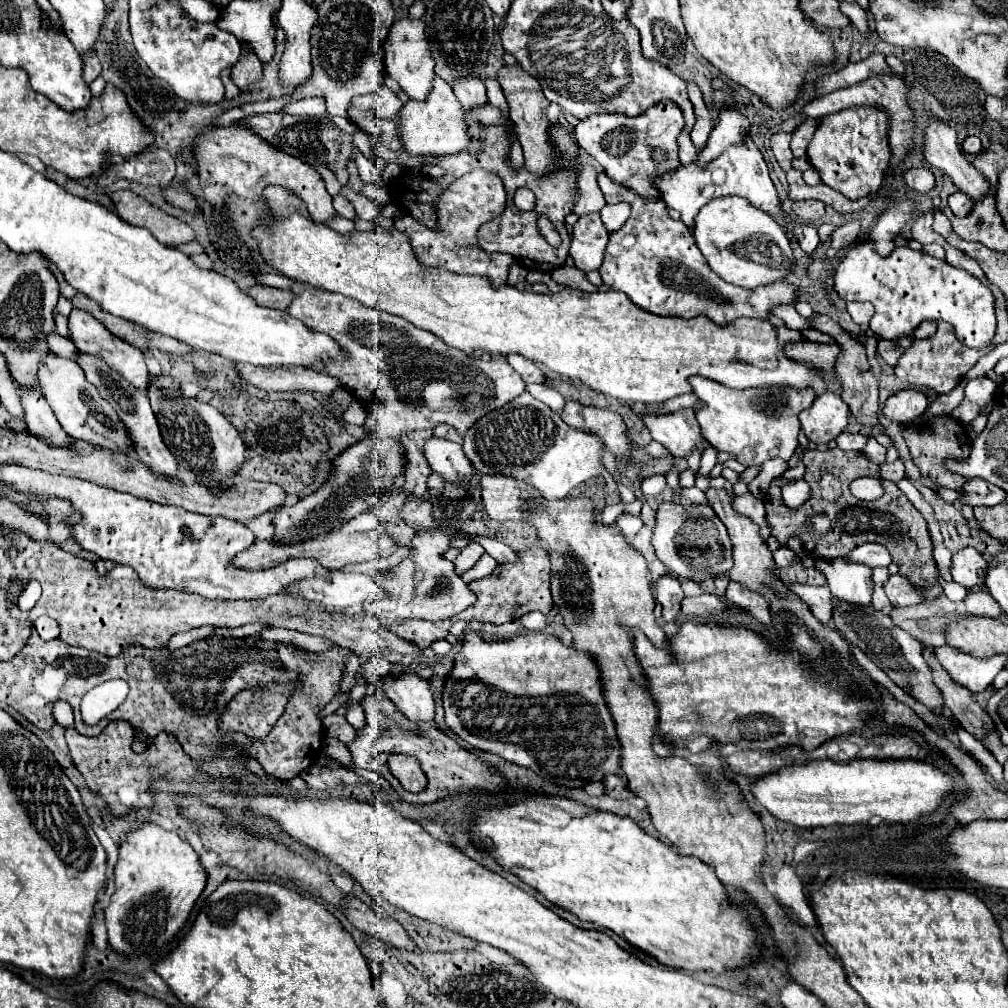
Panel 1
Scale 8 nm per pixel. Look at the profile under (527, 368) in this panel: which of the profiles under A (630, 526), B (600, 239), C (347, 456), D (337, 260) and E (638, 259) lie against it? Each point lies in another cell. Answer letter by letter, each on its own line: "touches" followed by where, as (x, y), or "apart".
A: apart
B: apart
C: touches (515, 370)
D: touches (526, 358)
E: apart

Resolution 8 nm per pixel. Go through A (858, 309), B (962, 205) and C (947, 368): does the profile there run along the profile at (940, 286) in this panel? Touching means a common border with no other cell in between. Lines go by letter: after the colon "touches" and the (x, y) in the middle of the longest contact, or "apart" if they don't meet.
A: touches (865, 301)
B: apart
C: touches (957, 336)

